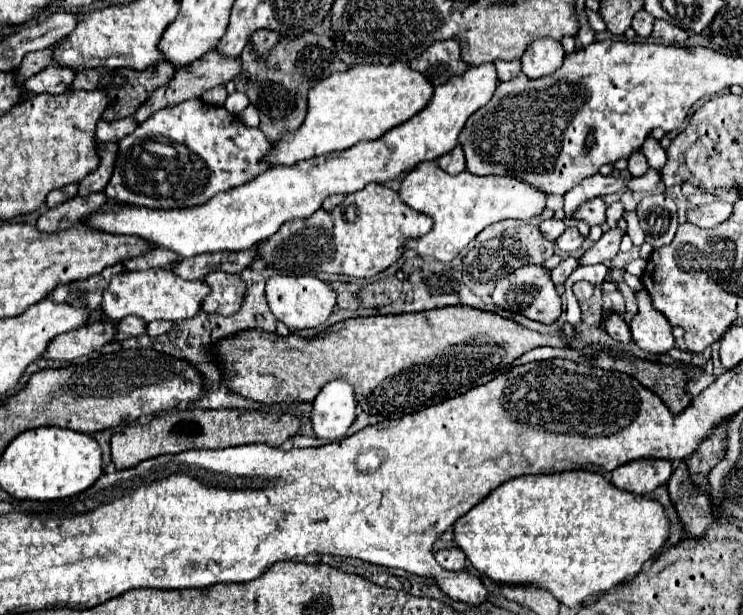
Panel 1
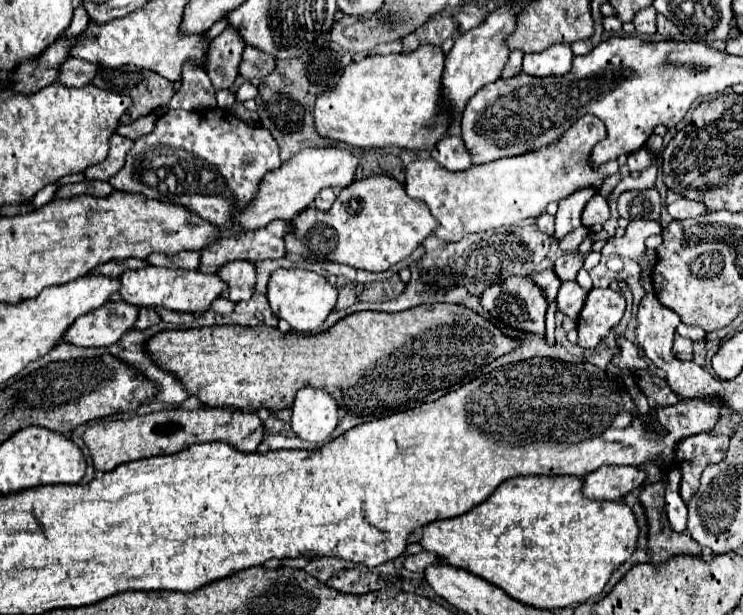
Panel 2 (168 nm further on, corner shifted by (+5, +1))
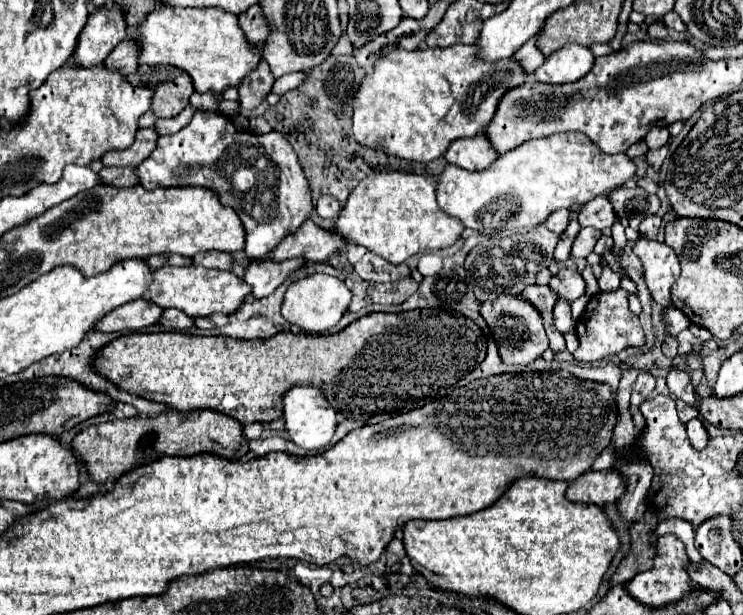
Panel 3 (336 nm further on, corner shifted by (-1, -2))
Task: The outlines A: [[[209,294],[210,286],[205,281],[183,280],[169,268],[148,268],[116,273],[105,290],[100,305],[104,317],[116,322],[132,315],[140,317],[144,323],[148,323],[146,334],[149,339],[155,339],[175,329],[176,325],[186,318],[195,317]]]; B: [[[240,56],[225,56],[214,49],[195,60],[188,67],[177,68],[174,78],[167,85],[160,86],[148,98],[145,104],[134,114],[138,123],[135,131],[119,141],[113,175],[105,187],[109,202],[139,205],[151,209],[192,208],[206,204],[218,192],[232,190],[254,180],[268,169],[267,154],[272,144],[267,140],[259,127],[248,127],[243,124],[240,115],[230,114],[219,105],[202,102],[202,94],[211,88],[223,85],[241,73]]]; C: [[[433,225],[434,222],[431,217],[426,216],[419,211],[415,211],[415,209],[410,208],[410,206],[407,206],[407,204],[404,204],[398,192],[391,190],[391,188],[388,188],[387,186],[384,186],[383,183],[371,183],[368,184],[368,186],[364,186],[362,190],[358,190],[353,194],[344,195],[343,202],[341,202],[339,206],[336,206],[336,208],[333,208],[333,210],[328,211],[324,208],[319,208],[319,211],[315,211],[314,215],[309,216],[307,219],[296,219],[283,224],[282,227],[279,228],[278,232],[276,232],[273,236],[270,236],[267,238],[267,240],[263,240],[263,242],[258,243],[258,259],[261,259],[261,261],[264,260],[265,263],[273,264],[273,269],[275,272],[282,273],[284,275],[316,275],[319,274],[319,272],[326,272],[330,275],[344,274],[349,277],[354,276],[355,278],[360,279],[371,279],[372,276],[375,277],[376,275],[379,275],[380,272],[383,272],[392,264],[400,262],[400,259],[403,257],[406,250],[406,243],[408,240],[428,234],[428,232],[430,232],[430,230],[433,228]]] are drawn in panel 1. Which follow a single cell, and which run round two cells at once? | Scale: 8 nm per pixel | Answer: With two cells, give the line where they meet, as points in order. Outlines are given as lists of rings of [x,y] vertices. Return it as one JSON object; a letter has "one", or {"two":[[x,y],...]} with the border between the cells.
{"A":{"two":[[147,322],[153,319],[171,319],[176,324]]},"B":{"two":[[200,98],[189,98],[172,106],[158,109],[148,118],[138,123]]},"C":"one"}

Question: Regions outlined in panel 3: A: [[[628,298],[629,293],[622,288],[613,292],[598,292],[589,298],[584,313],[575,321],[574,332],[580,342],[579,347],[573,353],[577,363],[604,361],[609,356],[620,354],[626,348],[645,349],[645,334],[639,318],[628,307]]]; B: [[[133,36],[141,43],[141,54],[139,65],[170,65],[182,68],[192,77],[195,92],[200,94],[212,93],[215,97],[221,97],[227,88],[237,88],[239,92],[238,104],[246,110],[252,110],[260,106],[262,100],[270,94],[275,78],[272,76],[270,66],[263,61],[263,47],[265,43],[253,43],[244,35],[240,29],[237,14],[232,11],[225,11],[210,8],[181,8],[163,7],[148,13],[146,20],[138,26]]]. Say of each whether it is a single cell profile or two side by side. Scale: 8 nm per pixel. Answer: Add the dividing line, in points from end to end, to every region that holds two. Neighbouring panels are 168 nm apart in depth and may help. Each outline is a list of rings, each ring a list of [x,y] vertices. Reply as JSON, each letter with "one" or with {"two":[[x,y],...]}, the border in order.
{"A":"one","B":{"two":[[262,60],[243,80],[238,89]]}}

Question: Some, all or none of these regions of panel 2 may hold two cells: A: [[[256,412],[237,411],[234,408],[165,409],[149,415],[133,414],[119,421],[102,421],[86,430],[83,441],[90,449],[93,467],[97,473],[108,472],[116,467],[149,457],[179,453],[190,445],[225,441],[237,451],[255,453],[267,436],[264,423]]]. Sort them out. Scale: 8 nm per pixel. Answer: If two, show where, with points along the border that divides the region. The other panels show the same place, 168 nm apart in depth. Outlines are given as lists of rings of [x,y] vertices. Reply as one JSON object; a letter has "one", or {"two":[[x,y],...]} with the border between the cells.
{"A":"one"}

